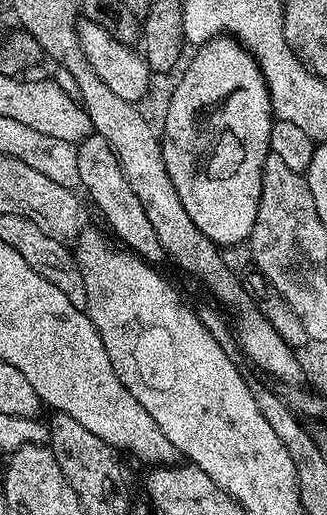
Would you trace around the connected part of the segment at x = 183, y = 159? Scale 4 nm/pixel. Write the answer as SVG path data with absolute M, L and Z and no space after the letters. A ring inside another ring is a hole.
M228 35L213 37L205 44L196 46L194 53L197 54L190 59L185 74L178 79L177 86L174 87L173 94L169 97L169 106L165 109L165 133L163 129L163 136L160 138L163 163L167 167L167 175L171 179L171 183L179 195L179 203L183 203L183 211L187 211L187 215L191 215L191 223L195 223L195 227L199 227L199 231L203 231L203 235L207 235L207 239L211 239L219 247L237 245L240 241L242 244L248 242L249 232L255 223L255 215L259 211L263 163L270 154L269 140L271 139L271 127L275 118L269 102L269 86L266 85L265 77L261 73L261 68L257 66L253 54L235 37Z

